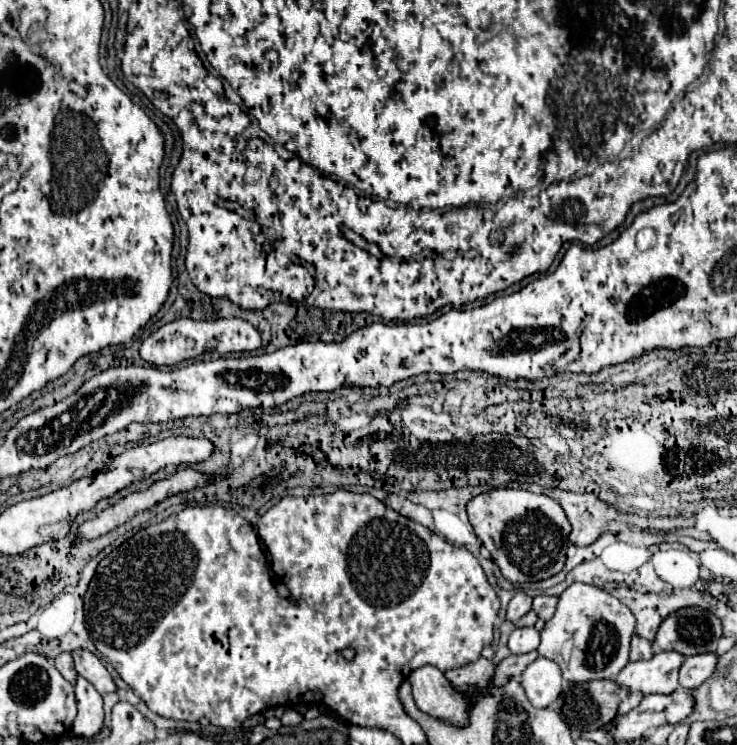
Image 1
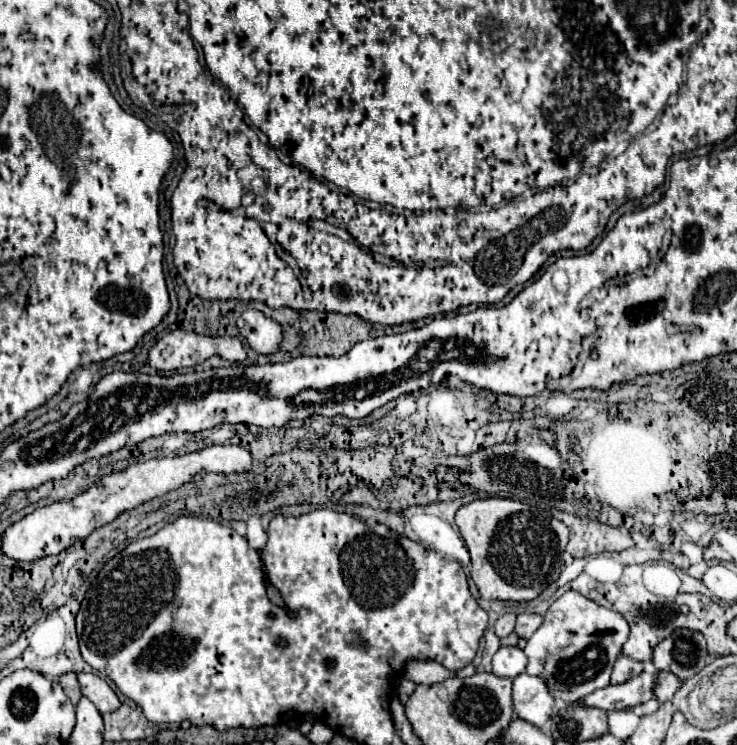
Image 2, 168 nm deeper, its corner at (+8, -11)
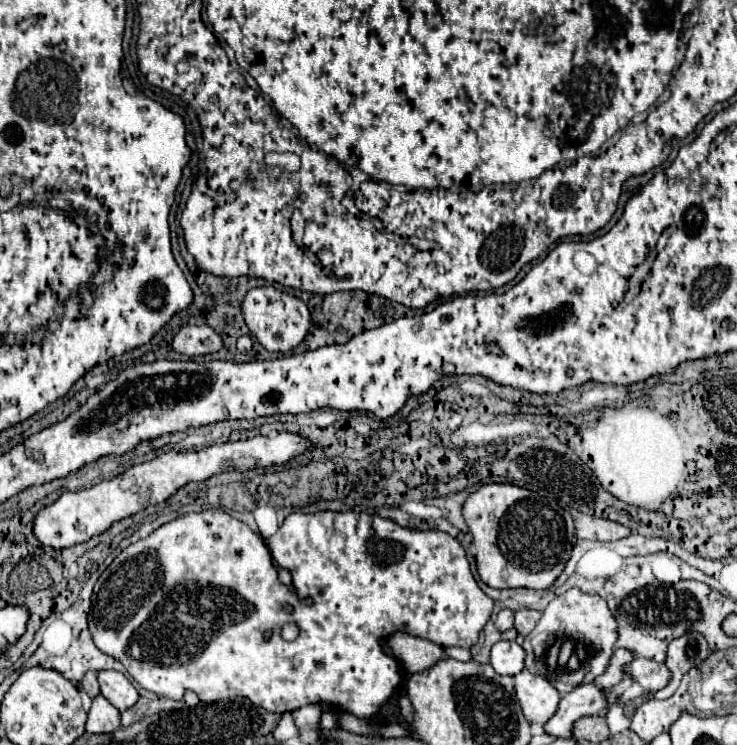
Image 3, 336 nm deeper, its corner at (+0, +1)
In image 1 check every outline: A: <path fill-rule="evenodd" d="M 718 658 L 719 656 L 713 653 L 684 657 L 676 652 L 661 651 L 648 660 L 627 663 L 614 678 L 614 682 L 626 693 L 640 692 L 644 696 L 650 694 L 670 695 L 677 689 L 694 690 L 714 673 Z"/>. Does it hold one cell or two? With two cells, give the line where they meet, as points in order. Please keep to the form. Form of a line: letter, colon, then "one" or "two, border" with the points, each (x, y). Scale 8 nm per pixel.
A: two, border (684, 657), (678, 670), (678, 685), (680, 688)

